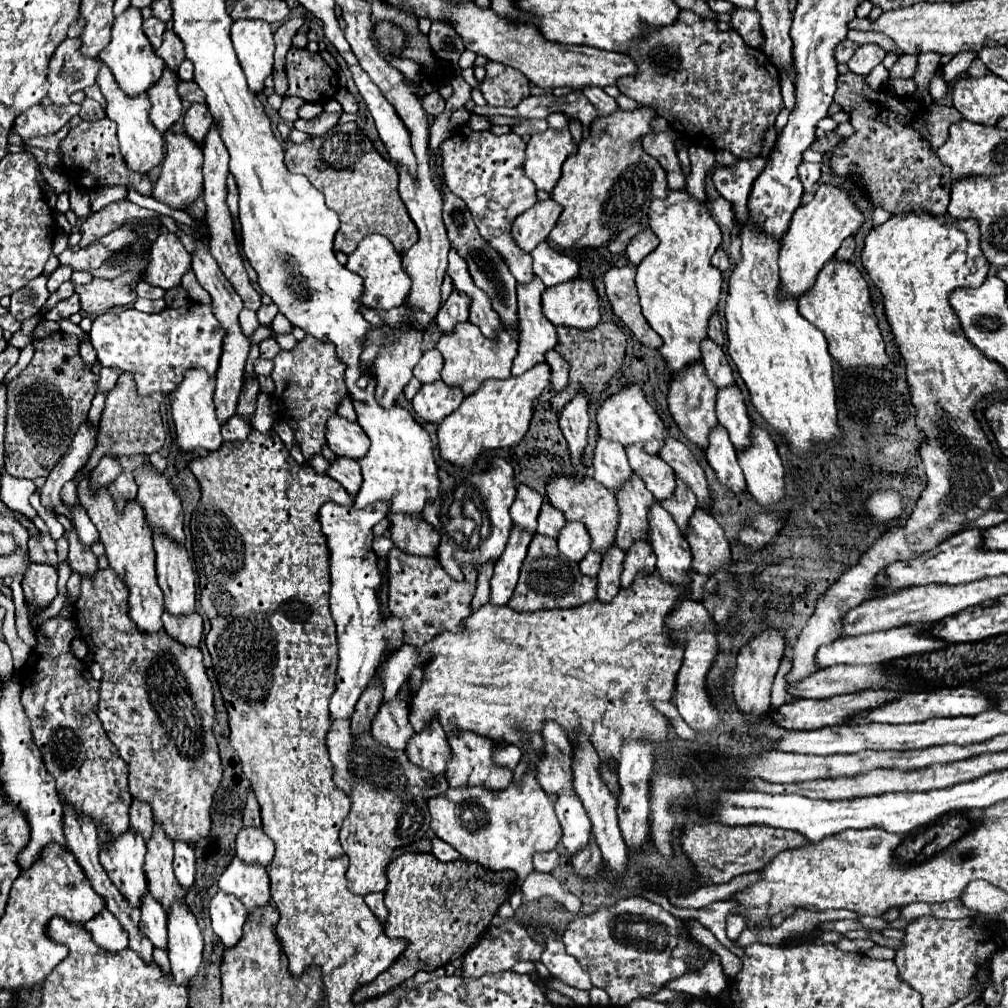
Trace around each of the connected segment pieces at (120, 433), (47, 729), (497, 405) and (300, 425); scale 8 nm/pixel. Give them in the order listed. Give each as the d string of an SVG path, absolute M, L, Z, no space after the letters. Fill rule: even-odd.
M122 373L118 377L116 387L108 393L106 409L100 419L100 441L84 465L84 471L94 469L96 461L104 457L104 453L118 453L118 455L152 455L164 445L166 433L160 417L158 403L152 397L140 397L136 391L136 381L130 373Z
M62 615L42 621L36 629L36 645L30 651L28 661L20 669L22 679L22 705L32 723L34 743L40 747L44 765L48 773L56 779L58 793L72 803L72 807L88 813L94 821L104 821L112 833L124 833L128 829L128 805L132 803L132 795L128 793L128 765L118 755L118 749L104 733L100 719L96 715L98 709L98 681L92 679L92 673L84 661L80 661L72 651L70 643L76 637L74 621Z
M538 363L518 377L488 379L472 395L464 397L460 407L438 425L440 455L452 465L472 469L478 455L486 449L516 445L528 431L534 413L534 401L550 383L550 365Z
M306 335L306 339L292 351L280 351L274 357L272 379L276 383L272 399L278 403L282 417L290 423L304 457L310 459L312 455L318 455L326 443L326 419L336 415L338 401L348 397L344 385L344 365L336 361L336 355L328 349L328 345L320 345L320 341Z

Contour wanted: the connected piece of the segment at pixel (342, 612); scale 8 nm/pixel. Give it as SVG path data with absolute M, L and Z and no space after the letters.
M376 501L364 509L356 509L354 505L338 505L338 503L324 503L318 511L318 519L320 519L320 527L322 533L326 537L328 549L330 549L330 613L336 625L336 633L338 633L338 669L336 669L336 691L330 699L330 713L332 717L340 717L346 719L354 713L356 701L360 699L360 693L364 691L364 687L368 685L368 681L372 679L380 657L384 655L384 651L388 647L400 647L402 645L402 621L398 617L388 617L382 619L380 613L380 603L378 603L378 587L380 587L380 571L378 571L378 557L372 549L372 527L384 519L390 513L390 505L386 501Z

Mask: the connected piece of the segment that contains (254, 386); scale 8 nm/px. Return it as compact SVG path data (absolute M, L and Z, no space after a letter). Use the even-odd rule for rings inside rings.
M252 375L250 379L244 381L244 387L242 387L242 393L238 397L238 413L244 415L244 417L250 417L254 415L256 411L256 395L258 395L258 381L256 381L256 375Z

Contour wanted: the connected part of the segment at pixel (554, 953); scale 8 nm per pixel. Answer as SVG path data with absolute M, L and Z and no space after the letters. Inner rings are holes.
M548 939L546 947L542 951L540 961L548 967L548 971L556 977L560 977L564 983L568 983L574 989L582 989L582 991L590 991L592 983L590 977L582 971L582 967L578 965L578 961L574 957L570 957L564 949L564 943L558 939Z

